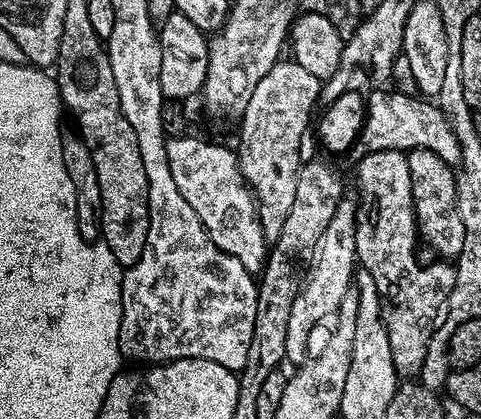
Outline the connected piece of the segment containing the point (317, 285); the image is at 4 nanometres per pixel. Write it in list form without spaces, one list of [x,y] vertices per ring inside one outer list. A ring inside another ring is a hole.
[[[342,199],[330,219],[326,231],[322,231],[318,244],[314,246],[312,262],[308,264],[308,272],[304,275],[304,284],[298,291],[298,299],[294,299],[294,308],[290,310],[290,324],[286,330],[285,358],[293,361],[293,366],[304,364],[309,356],[308,340],[316,329],[319,321],[324,321],[328,316],[339,310],[342,299],[350,292],[354,285],[354,274],[358,268],[356,260],[356,206],[352,200]]]

